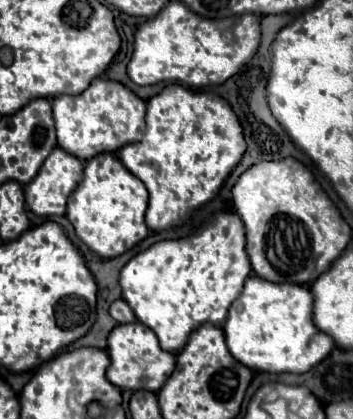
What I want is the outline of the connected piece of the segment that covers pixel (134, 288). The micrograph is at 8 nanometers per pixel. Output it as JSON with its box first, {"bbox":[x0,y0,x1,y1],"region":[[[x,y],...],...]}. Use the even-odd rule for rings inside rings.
{"bbox":[119,211,251,353],"region":[[[233,211],[213,213],[209,223],[201,223],[193,233],[179,239],[163,239],[149,249],[137,253],[119,273],[123,299],[133,309],[135,317],[151,327],[165,351],[177,353],[187,343],[191,331],[203,323],[223,325],[231,303],[241,295],[245,279],[251,275],[251,263],[245,253],[245,225]]]}

